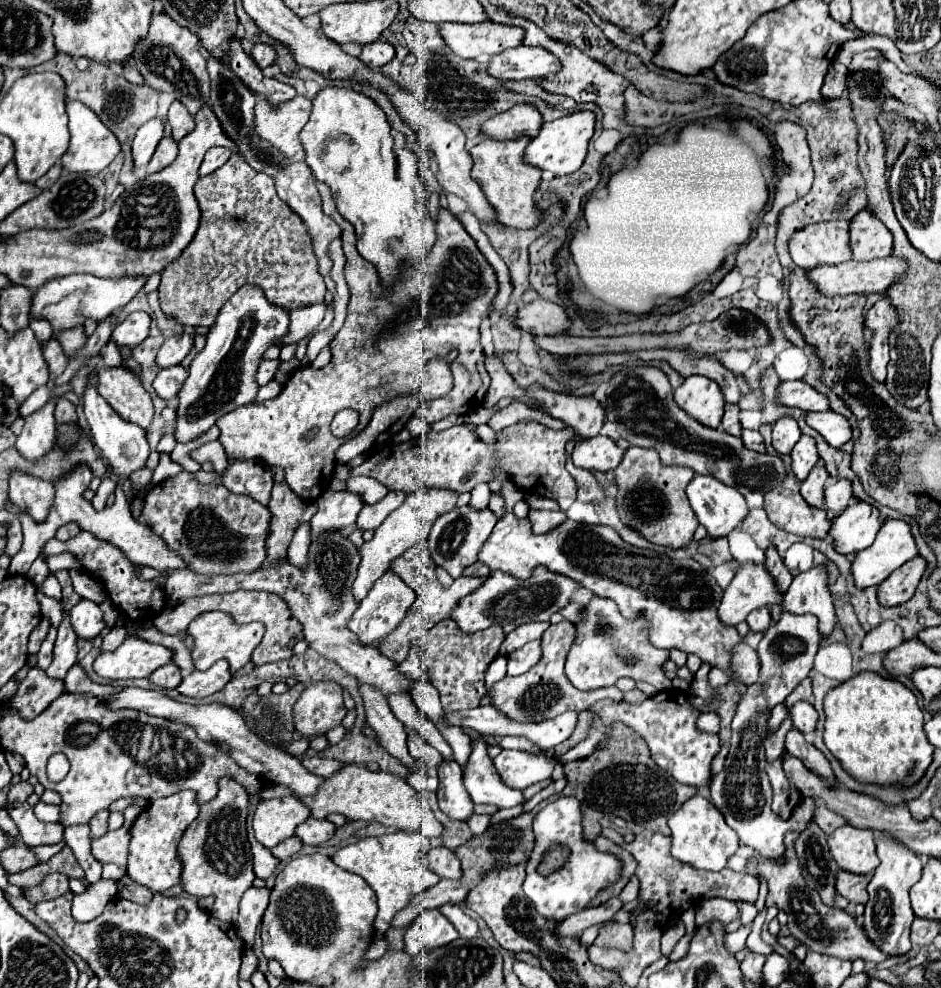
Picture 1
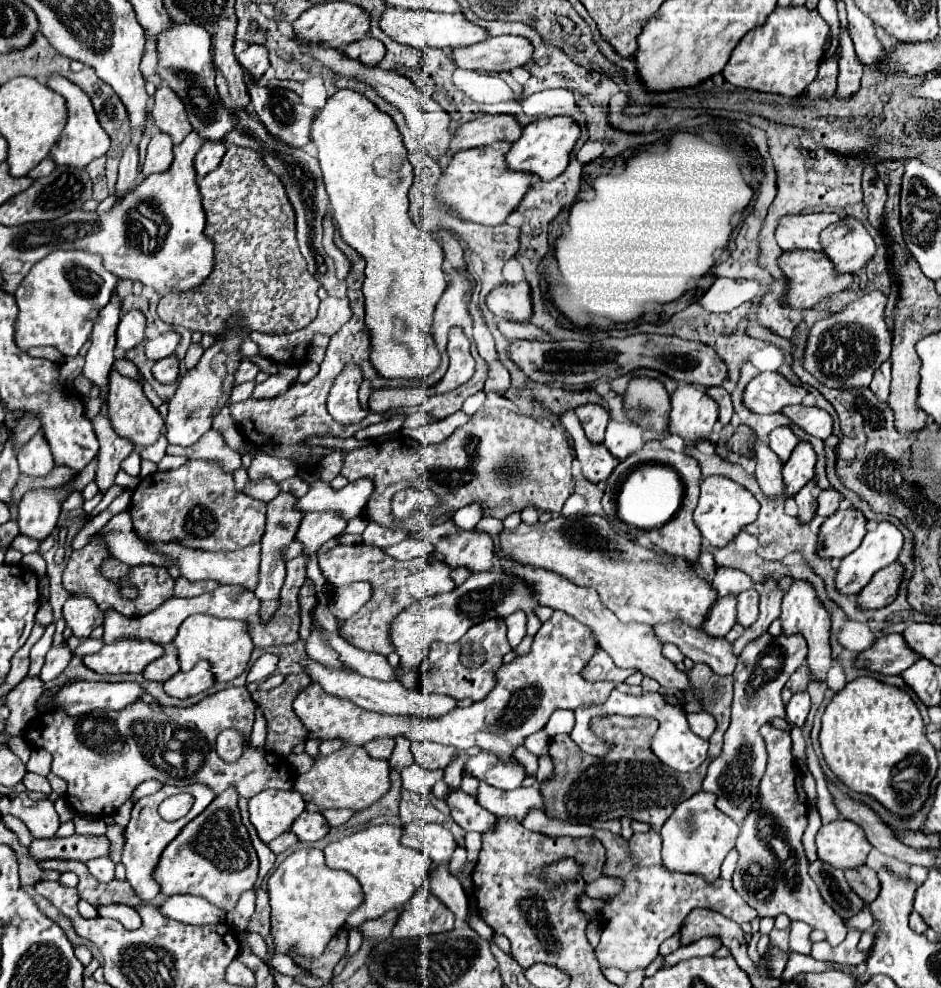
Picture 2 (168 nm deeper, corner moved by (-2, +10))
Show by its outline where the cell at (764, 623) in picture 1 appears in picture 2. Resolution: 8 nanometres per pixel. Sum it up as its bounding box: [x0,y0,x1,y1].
[736,589,758,627]

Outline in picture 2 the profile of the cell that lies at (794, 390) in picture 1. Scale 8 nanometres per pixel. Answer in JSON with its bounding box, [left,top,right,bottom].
[742,373,806,413]

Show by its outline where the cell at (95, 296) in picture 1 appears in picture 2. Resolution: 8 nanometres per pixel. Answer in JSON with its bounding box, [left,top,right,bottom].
[16,251,118,357]

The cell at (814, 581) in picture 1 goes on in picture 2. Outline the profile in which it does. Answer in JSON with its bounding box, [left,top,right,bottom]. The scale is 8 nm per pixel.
[780,581,830,681]

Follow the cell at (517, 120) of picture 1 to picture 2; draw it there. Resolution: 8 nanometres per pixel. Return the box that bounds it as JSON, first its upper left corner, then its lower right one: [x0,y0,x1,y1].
[450,115,522,157]

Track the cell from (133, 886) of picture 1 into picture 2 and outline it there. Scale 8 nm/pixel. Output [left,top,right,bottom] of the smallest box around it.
[38,859,140,907]

